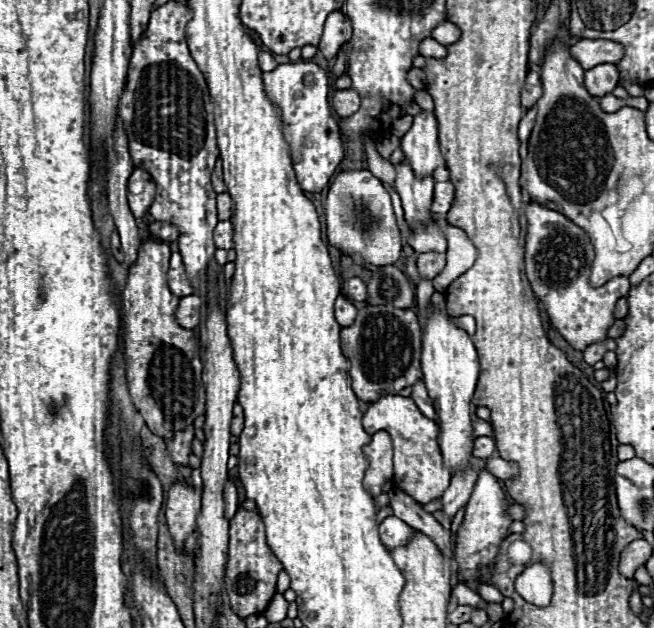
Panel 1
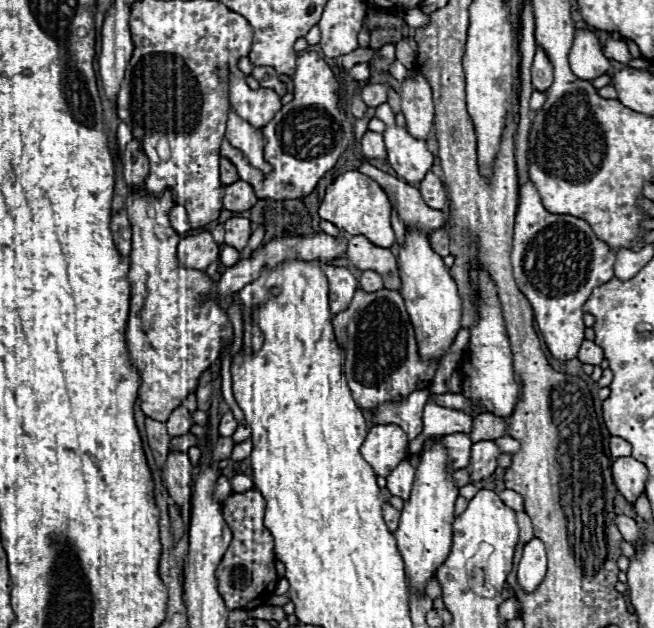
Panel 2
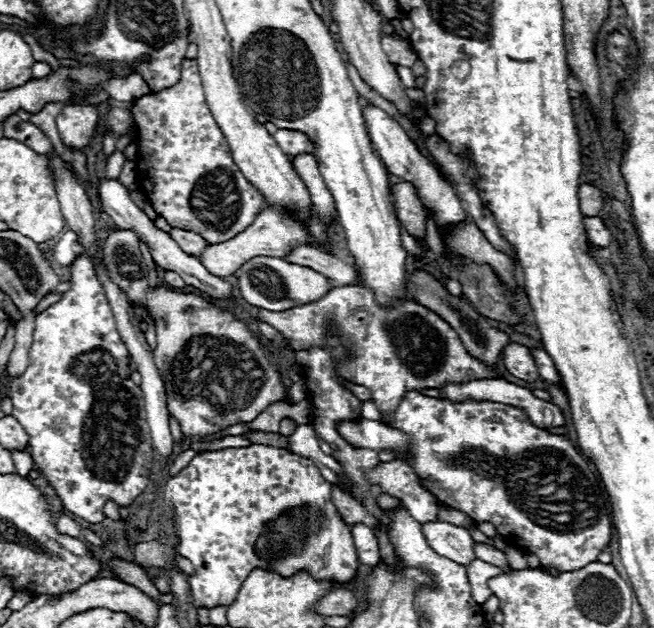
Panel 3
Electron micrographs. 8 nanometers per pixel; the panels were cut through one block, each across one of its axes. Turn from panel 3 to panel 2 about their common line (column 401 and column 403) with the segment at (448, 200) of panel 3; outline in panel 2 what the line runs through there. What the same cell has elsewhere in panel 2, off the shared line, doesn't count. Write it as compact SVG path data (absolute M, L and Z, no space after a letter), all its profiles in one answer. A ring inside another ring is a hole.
M386 102L376 106L376 116L386 124L382 136L384 136L390 166L406 182L420 182L434 162L432 154L426 148L426 142L416 140L406 130L406 126L398 126L394 120L394 112Z

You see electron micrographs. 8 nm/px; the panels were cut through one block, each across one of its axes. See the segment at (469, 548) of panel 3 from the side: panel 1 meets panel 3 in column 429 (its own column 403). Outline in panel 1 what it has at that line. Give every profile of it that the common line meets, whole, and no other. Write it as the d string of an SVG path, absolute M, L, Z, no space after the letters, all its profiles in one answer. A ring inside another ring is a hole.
M388 516L380 524L380 538L382 538L382 542L384 542L384 546L388 550L394 550L398 546L404 546L410 536L412 536L412 528L408 524L404 524L396 516Z

